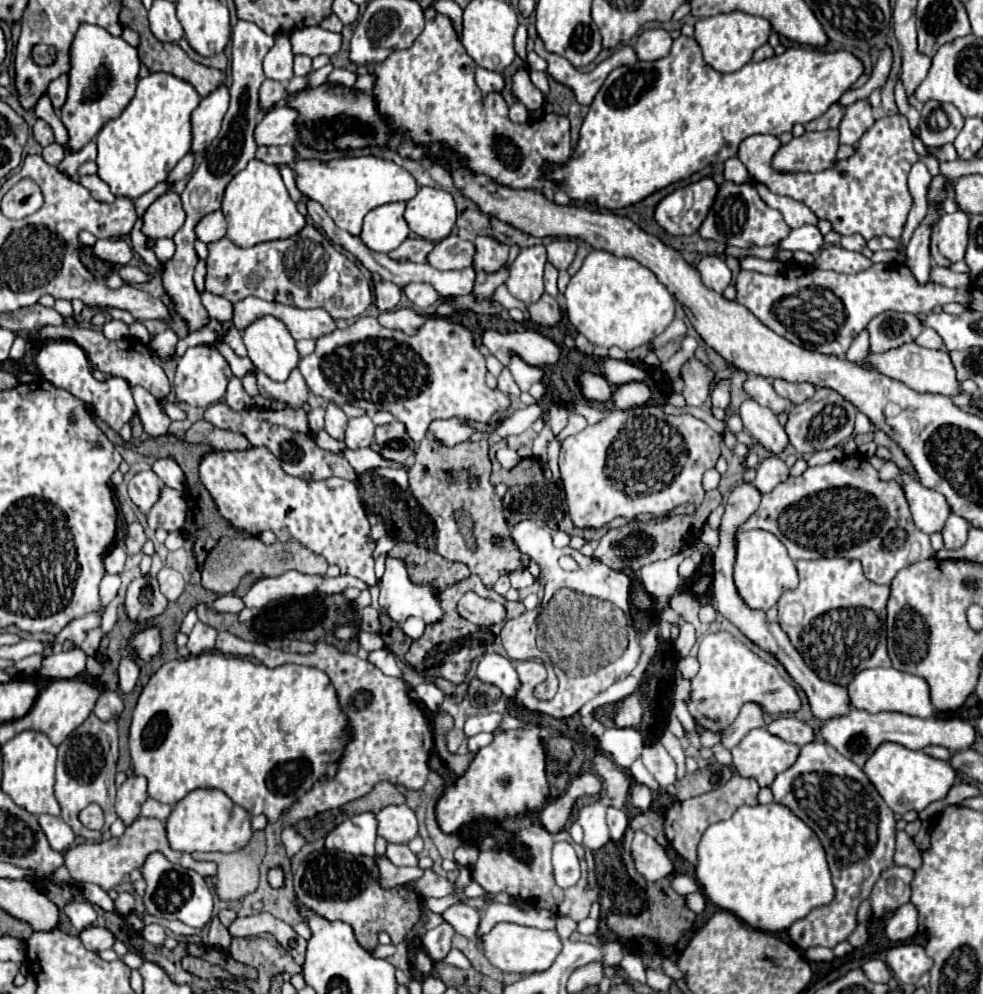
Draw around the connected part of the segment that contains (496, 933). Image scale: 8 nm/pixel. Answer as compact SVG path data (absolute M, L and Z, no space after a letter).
M500 922L486 936L480 936L480 948L484 956L490 960L490 964L500 968L502 972L532 974L532 972L544 972L552 966L552 962L562 950L562 942L554 930L540 930L512 922Z

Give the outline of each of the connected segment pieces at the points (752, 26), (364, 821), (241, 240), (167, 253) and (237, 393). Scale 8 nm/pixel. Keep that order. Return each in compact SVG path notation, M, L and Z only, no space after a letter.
M730 12L730 14L716 14L708 18L700 18L694 24L694 40L702 48L706 64L710 64L718 72L736 72L746 62L752 60L756 48L764 46L770 36L770 22L760 16L750 16L744 12Z
M372 812L356 814L338 824L326 836L326 848L342 850L354 856L374 856L376 842L376 816Z
M250 160L250 164L232 178L222 200L222 212L228 222L226 236L242 248L268 240L290 238L306 226L306 218L298 212L296 202L290 198L278 168L260 160Z
M162 238L162 240L156 240L154 252L156 252L158 262L162 264L162 270L160 270L160 272L164 272L166 262L168 262L168 260L174 256L174 252L176 252L176 248L174 248L174 240L172 240L172 238Z
M232 378L228 382L228 390L226 390L224 402L234 410L244 410L244 408L252 406L252 398L246 394L246 390L244 390L244 386L242 386L242 382L238 378Z

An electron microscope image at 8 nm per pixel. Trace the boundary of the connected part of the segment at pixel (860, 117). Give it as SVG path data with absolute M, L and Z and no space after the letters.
M868 100L854 102L846 108L844 120L840 122L840 144L856 146L856 142L862 138L862 134L874 124L872 108Z

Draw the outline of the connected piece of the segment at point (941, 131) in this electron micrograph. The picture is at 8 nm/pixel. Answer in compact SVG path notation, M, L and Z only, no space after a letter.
M936 100L926 102L920 114L920 138L926 146L934 148L954 142L964 124L964 116L958 112L958 108L952 104L940 104Z

